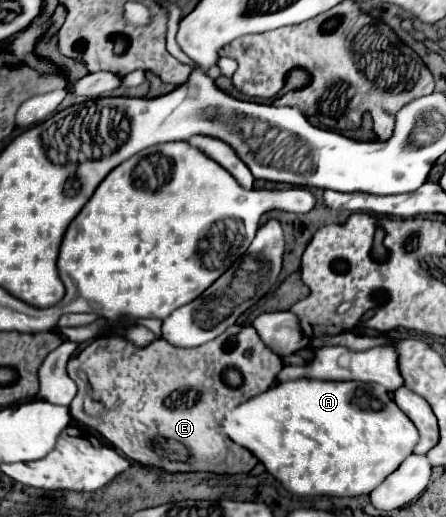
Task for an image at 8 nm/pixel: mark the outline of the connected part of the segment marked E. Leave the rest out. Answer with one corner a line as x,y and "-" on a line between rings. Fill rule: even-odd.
233,325
221,337
197,347
197,349
177,349
169,345
165,339
155,339
151,345
137,347
129,343
123,335
107,335
97,337
91,345
87,345
79,355
69,359
67,371
73,381
77,381
77,369
83,369
93,387
93,395
101,401
107,411
101,417
87,417
81,405
81,389
77,397
69,405
69,413
75,421
99,431
99,435
111,443
117,451
121,451
127,459
137,461
141,465
159,467
163,471
177,471
177,463
193,463
193,467
205,467
205,463
213,463
213,473
249,473
257,459
249,451
241,451
235,447
229,437
221,429
223,405
239,405
275,385
279,371
283,369
283,361
271,349
263,345
257,331
247,325
-
251,349
253,355
245,357
243,353
-
229,371
237,371
241,375
241,383
231,385
227,379

